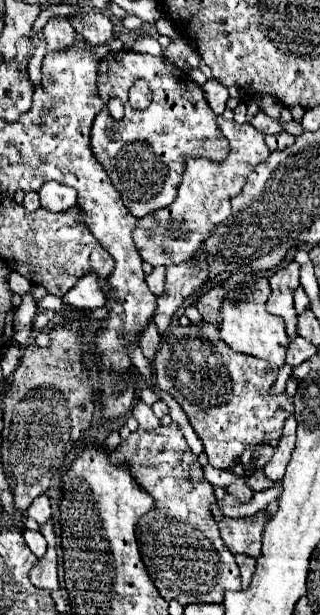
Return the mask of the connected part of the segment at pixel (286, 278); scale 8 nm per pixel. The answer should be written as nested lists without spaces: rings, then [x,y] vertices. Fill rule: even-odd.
[[[290,261],[286,267],[270,275],[270,287],[272,295],[266,301],[266,309],[274,315],[284,317],[286,323],[286,333],[290,339],[298,335],[296,331],[296,309],[292,303],[292,295],[296,287],[300,285],[300,265],[296,261]]]

